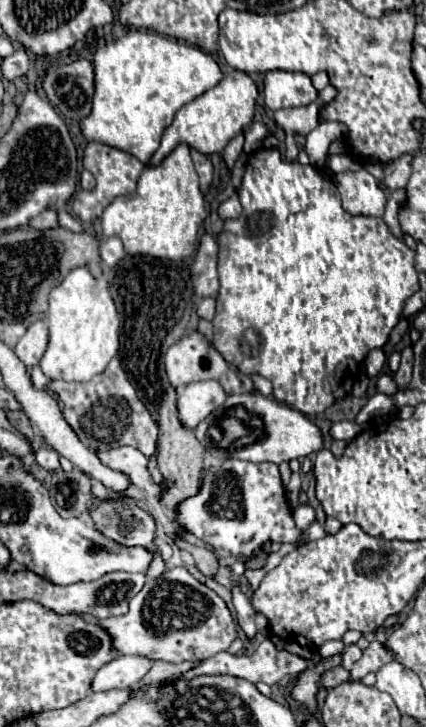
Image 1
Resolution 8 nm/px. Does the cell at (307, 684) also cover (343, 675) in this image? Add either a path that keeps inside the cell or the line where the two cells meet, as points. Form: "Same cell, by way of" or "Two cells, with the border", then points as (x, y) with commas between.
Two cells, with the border (319, 689), (318, 683), (320, 677), (326, 671), (332, 669), (332, 667), (337, 667)

